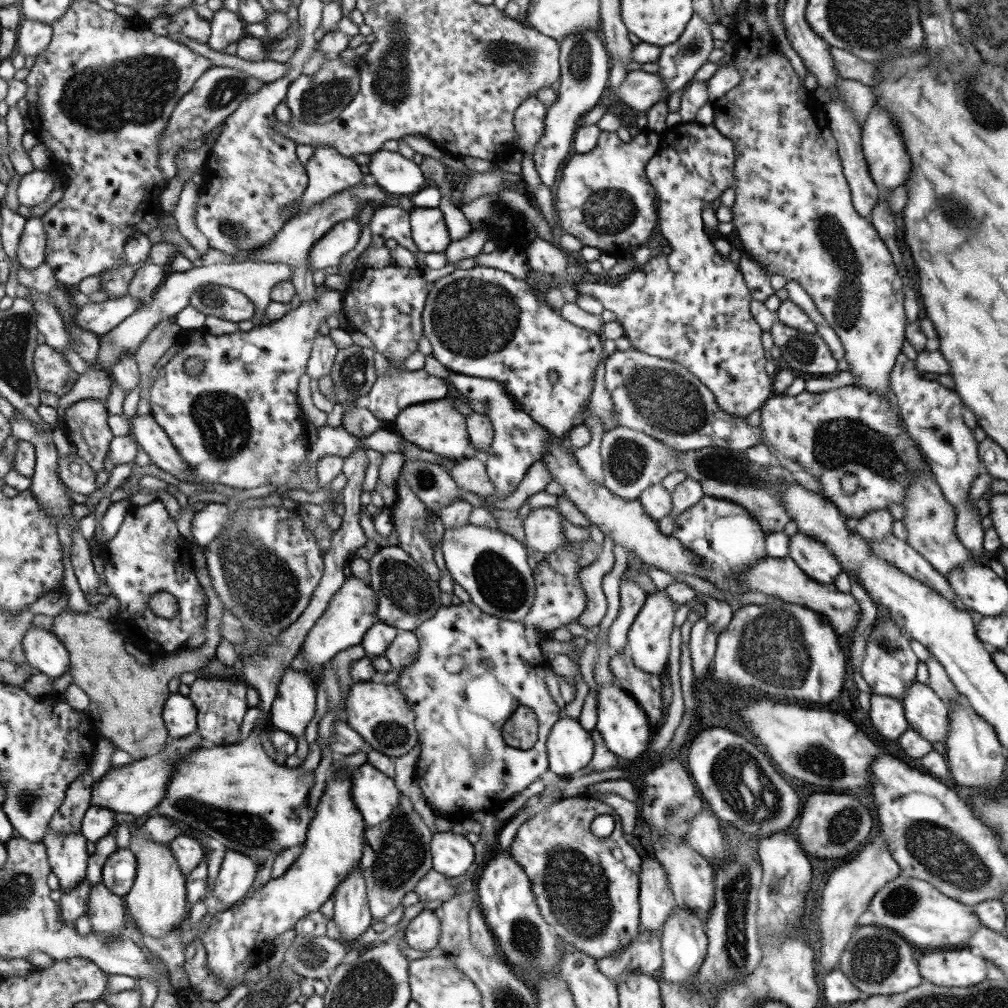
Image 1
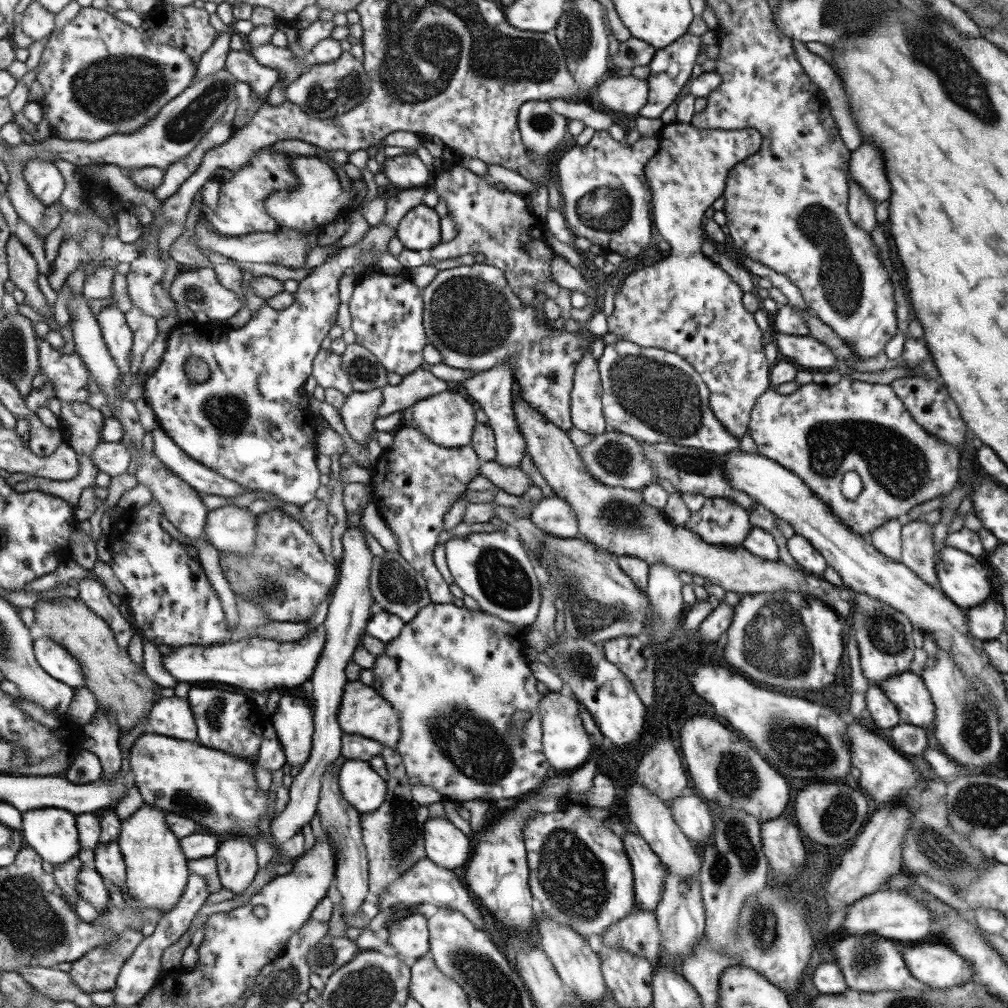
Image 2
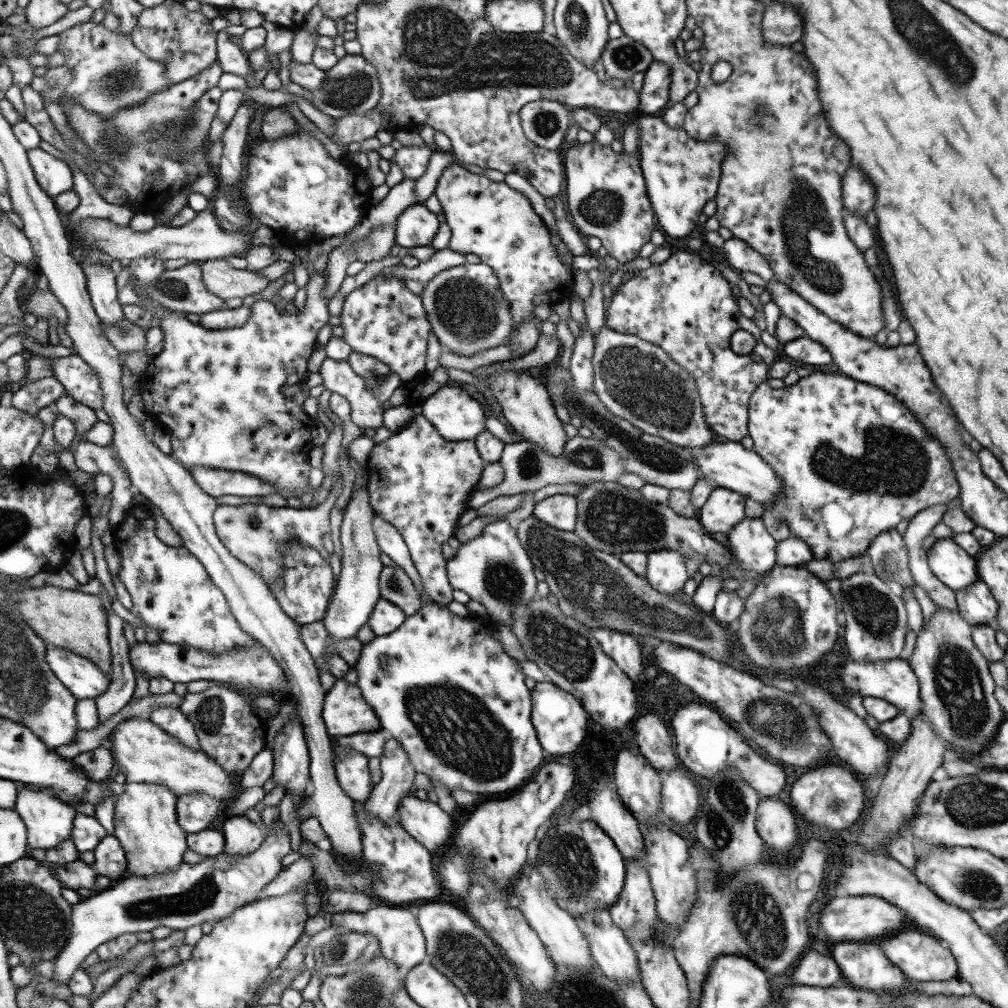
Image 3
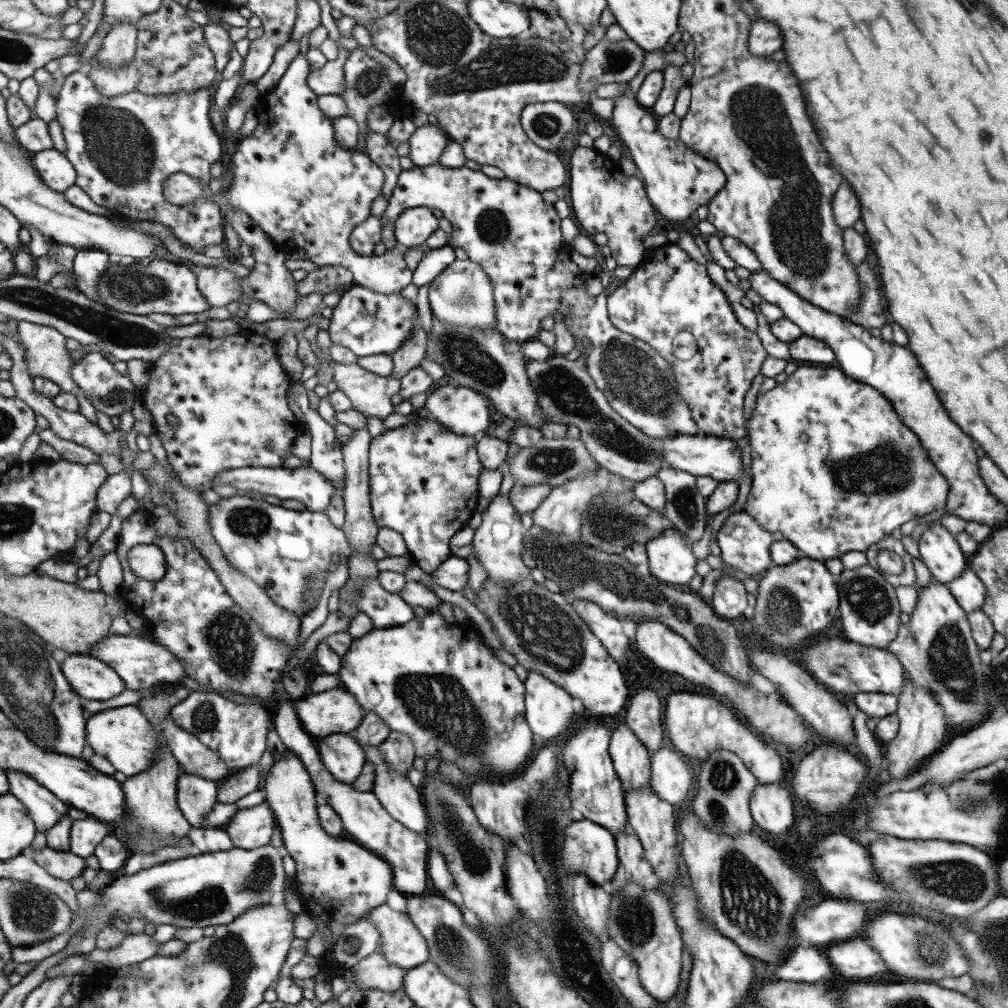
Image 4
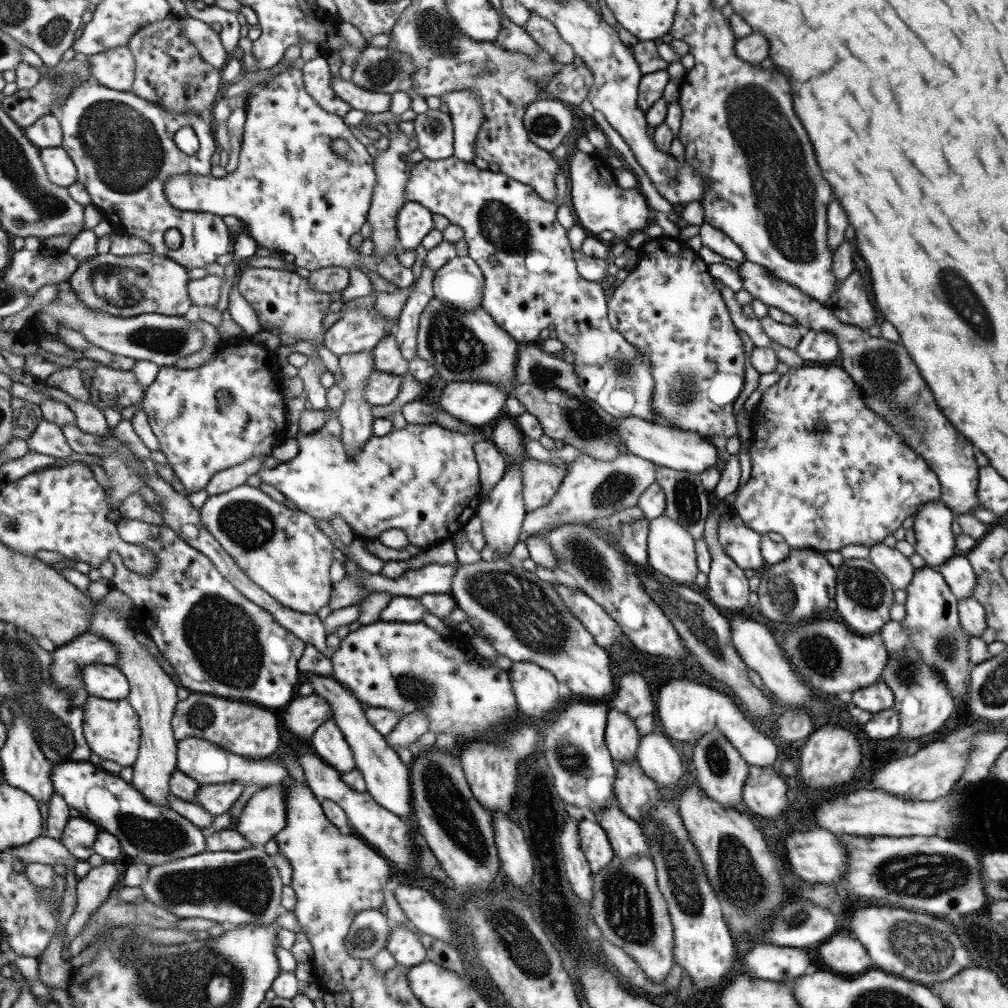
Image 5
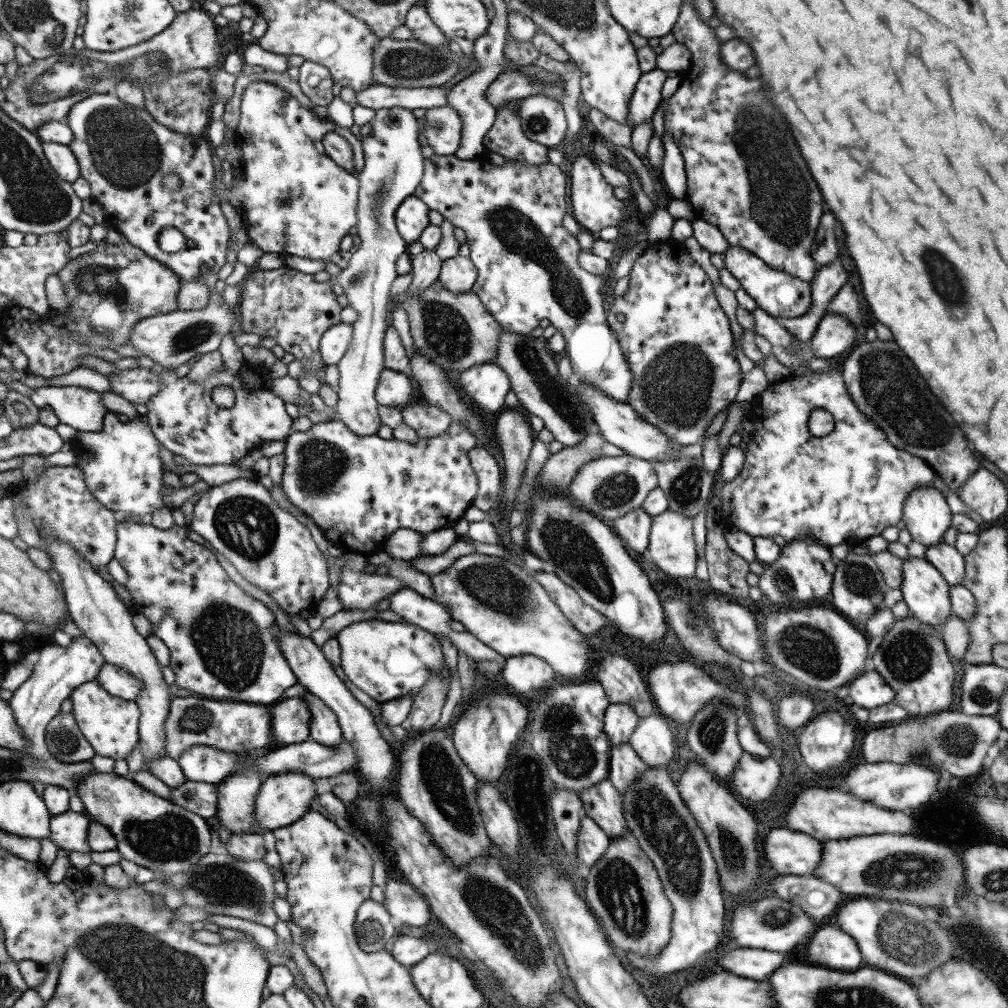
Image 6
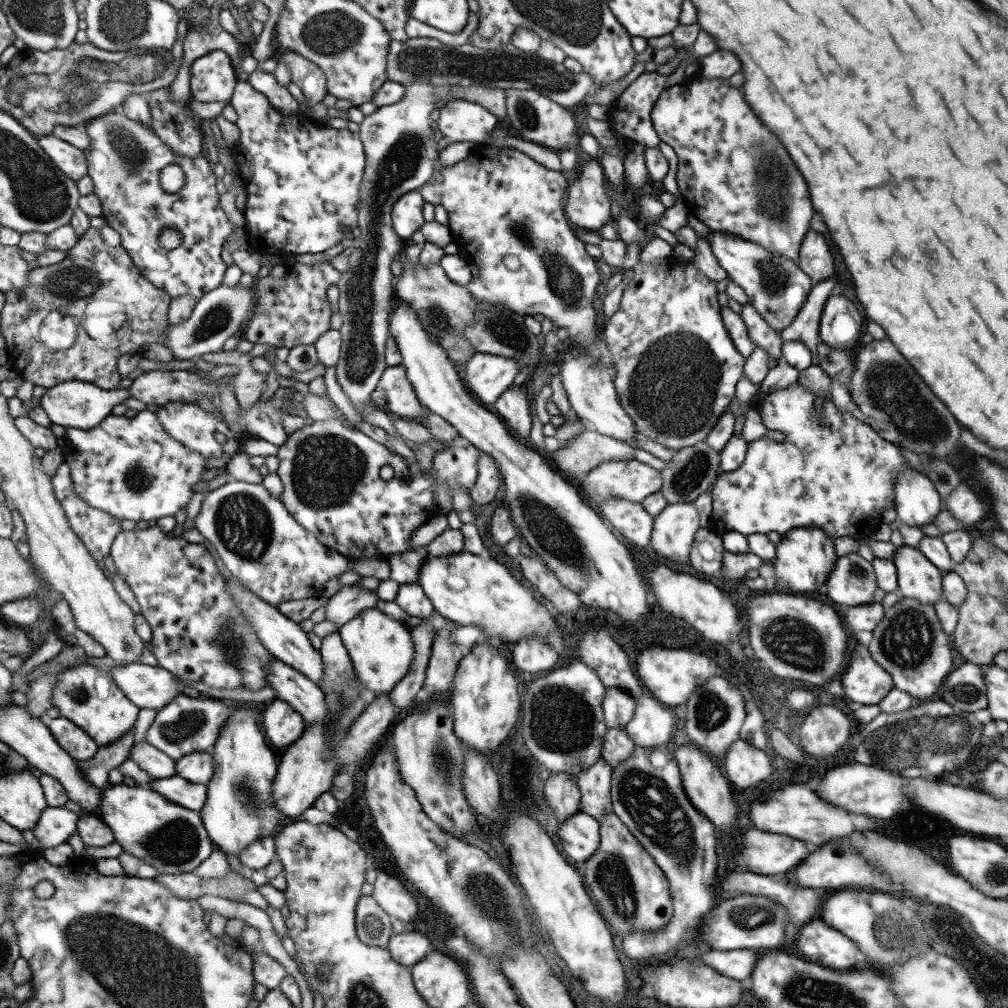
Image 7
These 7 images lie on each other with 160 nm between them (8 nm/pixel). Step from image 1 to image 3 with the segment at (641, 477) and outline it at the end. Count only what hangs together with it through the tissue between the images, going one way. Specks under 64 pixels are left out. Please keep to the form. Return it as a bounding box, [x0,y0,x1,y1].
[469,435,626,509]

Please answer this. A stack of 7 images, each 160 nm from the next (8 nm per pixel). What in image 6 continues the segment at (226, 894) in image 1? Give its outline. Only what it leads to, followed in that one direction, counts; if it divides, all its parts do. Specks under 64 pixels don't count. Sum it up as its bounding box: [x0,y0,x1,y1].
[251,772,315,834]

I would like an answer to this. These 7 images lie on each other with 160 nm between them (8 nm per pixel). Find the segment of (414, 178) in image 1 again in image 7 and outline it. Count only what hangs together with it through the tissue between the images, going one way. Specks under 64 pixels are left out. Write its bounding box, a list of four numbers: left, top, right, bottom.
[434,99,497,143]

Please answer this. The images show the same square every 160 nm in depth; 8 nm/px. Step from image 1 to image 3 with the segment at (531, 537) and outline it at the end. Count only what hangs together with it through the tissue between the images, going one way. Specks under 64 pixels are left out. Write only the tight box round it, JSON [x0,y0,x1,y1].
[532,494,575,532]

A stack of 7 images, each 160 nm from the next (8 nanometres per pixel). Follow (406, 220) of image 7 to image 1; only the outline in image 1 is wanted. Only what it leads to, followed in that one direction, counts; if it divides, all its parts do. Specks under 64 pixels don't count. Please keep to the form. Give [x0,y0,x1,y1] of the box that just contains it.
[408,208,451,254]

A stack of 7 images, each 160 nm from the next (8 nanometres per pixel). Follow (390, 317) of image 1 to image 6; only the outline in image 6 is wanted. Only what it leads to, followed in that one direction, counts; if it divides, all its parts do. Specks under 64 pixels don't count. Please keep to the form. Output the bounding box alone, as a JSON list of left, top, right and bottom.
[319,323,351,366]

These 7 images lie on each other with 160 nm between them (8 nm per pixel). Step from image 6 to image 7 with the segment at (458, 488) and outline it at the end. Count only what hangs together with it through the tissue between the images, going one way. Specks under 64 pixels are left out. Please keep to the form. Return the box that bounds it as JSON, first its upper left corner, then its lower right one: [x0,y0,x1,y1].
[275,418,478,559]

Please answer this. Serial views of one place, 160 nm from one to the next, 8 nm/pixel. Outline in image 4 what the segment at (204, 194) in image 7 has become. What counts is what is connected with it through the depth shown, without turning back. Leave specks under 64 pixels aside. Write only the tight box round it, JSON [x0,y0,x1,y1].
[54,70,223,254]

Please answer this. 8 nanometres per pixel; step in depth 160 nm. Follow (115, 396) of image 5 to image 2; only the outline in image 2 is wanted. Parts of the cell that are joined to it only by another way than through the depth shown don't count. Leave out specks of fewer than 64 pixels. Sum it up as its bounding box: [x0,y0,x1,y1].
[38,340,90,402]

